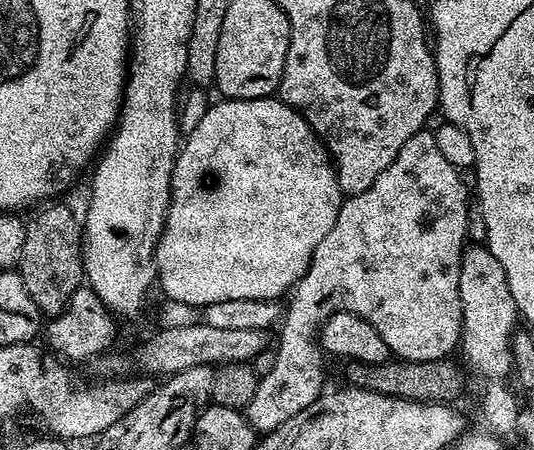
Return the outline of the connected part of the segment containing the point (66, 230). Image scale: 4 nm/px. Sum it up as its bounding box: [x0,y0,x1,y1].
[17,200,85,316]

